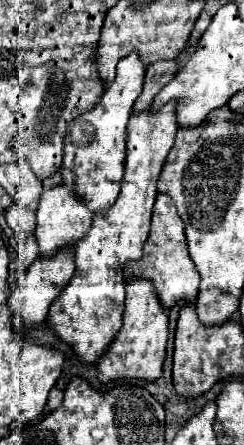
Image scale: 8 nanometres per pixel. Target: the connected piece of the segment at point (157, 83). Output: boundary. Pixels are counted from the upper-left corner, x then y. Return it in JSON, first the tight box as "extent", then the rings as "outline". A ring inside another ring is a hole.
{"extent":[133,60,177,112],"outline":[[[159,60],[159,62],[153,62],[149,68],[147,68],[147,74],[145,74],[145,86],[143,86],[143,92],[141,96],[137,98],[135,102],[135,108],[133,112],[141,112],[141,110],[147,110],[153,102],[153,98],[157,96],[157,92],[175,76],[177,72],[177,60]]]}

